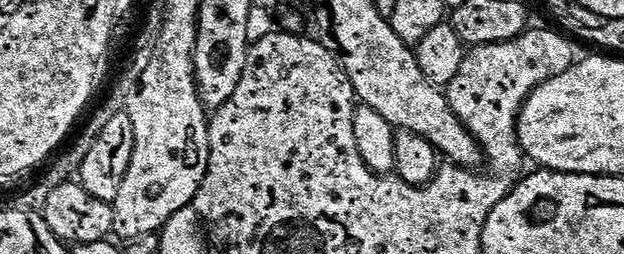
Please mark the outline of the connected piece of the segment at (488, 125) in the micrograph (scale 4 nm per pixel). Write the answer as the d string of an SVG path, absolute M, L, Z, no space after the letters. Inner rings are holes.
M533 27L507 43L470 48L459 67L459 75L447 86L447 96L463 124L475 135L482 135L488 129L512 126L526 99L555 75L563 75L574 63L573 45L567 38L549 29Z

